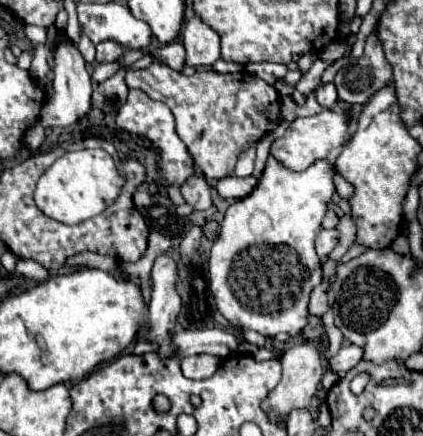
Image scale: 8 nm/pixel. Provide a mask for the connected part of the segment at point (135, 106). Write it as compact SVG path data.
M129 90L129 96L127 96L127 102L119 108L117 112L117 118L115 118L117 126L131 132L131 134L139 134L143 138L147 138L151 144L153 144L153 150L159 152L159 162L157 162L157 168L159 168L159 176L163 180L167 180L169 184L173 186L183 186L191 176L195 176L195 164L193 164L193 158L187 150L187 146L183 144L183 140L177 136L177 130L175 130L175 118L171 114L171 110L163 104L163 102L157 102L157 100L151 100L143 90Z

